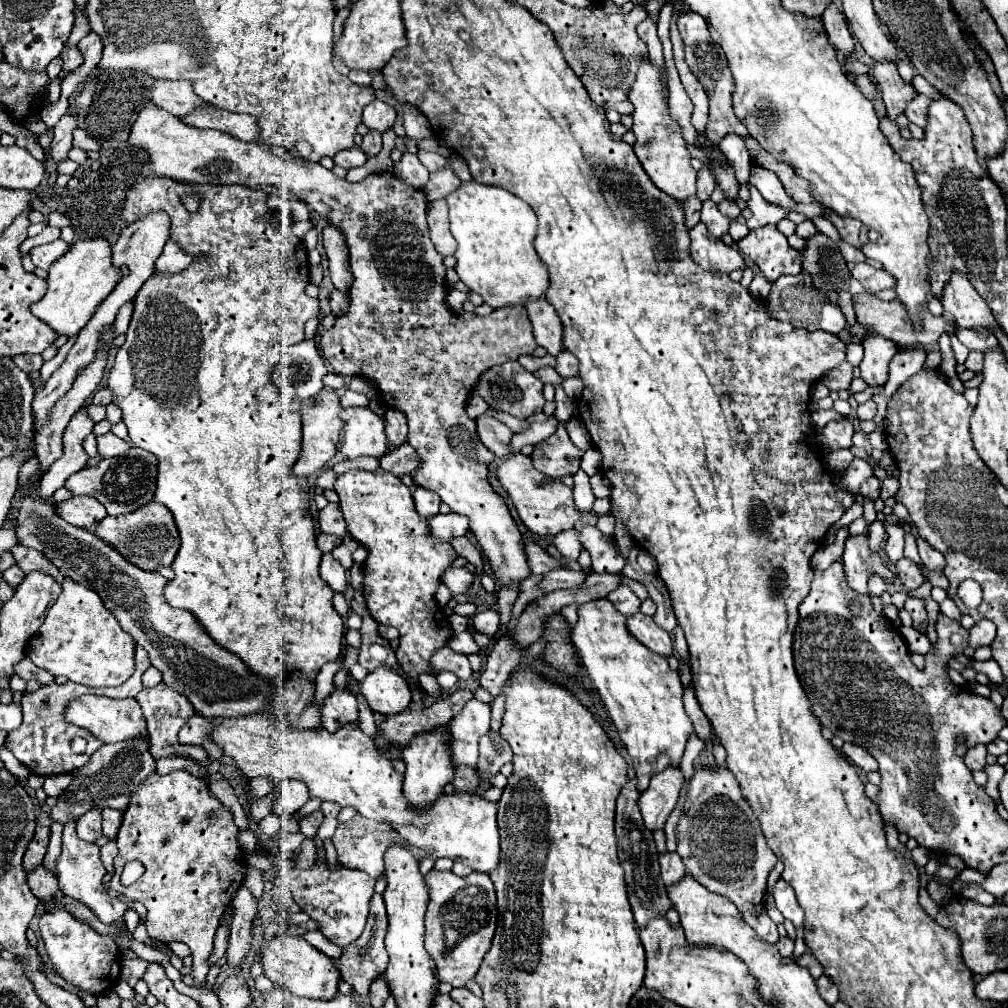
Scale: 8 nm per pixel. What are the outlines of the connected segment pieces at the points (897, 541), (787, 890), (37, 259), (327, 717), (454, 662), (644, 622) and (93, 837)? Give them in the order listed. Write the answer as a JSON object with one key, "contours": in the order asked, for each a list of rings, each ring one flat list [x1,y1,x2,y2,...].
{"contours":[[[886,524,886,532,888,532,888,540,886,540,886,558,888,562,896,562,898,558,902,558,904,552,904,530,898,524]],[[778,880,776,886,774,886,774,892,772,892,774,900,776,900,776,906,778,910,784,914,786,920,790,920,794,924,796,930,802,930,802,924,804,924,804,910,800,908,794,892,792,892,792,886,784,880]],[[58,238,58,240,50,242,50,244,42,244,42,246,32,248,30,256,32,256,34,266,48,270,58,258,62,258,62,256,68,252,68,248,70,248,70,246,68,246,64,240]],[[334,688,322,704,322,726,334,732,348,722,358,724,358,702,348,688]],[[448,644,444,648,440,648,440,650,436,650,432,654,432,660,430,662,432,662,432,670,436,674,440,674,444,670,450,670,460,680,468,680,472,676,472,668,470,668,468,658,464,654,460,654,460,652,454,652]],[[642,612,632,614,632,616,628,616,626,626,628,626,630,634,638,642,642,642,646,648,650,648,650,650,654,650,654,652,658,652,662,656,670,656,674,652,670,634,664,632,660,626,656,626,652,616,646,616]],[[92,808,88,810,86,814,82,814,78,818,78,824,76,824,76,834,80,840,86,840,86,842,96,842,100,836,102,836,102,816,100,816,100,810,98,808]]]}

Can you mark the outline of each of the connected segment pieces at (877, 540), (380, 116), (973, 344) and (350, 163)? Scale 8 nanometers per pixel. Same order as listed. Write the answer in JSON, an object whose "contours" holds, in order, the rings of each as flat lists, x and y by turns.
{"contours":[[[874,520,869,530,869,544,872,552,878,552,882,546,884,546,884,540,886,540,886,532,884,532,884,522,882,520]],[[372,100,370,104,364,106,364,114,362,114,362,122,370,128,370,130,378,130,384,132,388,130,396,120,396,110,382,102,382,100]],[[960,328,960,330,956,332,956,336,958,336,958,340,960,340,966,348,970,348,970,350,980,350,980,352,986,352,988,348,994,348,994,346,998,344,996,336,994,336,992,330,988,330,988,328,978,328,978,330,964,330,964,328]],[[354,146,354,148,350,148,350,150,338,152,338,154,334,156,334,164,350,170,350,168,354,168,354,166,362,166,362,164,366,162,366,158,368,158,366,152,364,152,360,146]]]}

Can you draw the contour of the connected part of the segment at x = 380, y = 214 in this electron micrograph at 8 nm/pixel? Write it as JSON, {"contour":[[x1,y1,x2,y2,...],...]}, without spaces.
{"contour":[[148,102,142,112,138,114,138,120,134,122,132,126,132,132,130,132,130,138,128,138,128,144,144,150,148,154,148,164,150,164,150,170,156,174,156,176,166,176,166,178,174,178,174,180,180,180,180,182,186,182,186,184,240,184,240,186,262,186,262,184,276,184,280,190,290,190,298,200,304,200,318,216,326,218,332,226,336,226,338,230,342,230,342,234,346,236,346,244,350,248,350,266,352,266,352,272,354,272,354,284,350,288,350,308,344,316,338,316,334,326,330,330,326,330,320,338,320,348,322,348,322,354,324,358,330,362,330,366,334,368,336,374,340,376,360,376,360,378,368,378,372,382,378,384,380,388,380,398,382,402,388,406,388,408,396,408,400,412,406,414,408,418,408,444,416,450,418,454,418,468,416,472,412,474,414,482,426,490,432,490,436,492,444,504,448,504,456,514,464,514,470,518,470,530,472,534,478,538,478,544,480,548,484,550,484,554,488,556,496,576,500,578,500,584,508,584,508,582,522,582,530,572,528,572,528,564,526,564,526,556,524,556,524,550,522,550,522,534,516,526,516,522,512,520,510,516,510,510,506,508,504,500,492,490,492,486,488,484,488,464,494,460,494,454,480,442,478,434,476,434,476,422,466,414,466,400,470,396,470,392,474,390,476,382,480,380,480,376,490,370,494,364,504,364,506,360,518,360,518,356,522,354,532,354,534,348,538,346,534,336,532,336,532,324,528,320,528,314,526,314,526,308,524,306,502,306,502,308,496,308,490,316,476,316,476,320,462,320,458,314,454,314,448,304,446,304,446,292,448,292,448,286,446,286,446,268,442,264,442,256,436,252,432,240,430,240,430,230,428,230,428,224,426,224,426,212,428,212,428,198,426,194,420,190,420,188,414,188,414,186,408,186,404,184,400,178,396,178,394,174,390,172,382,172,382,174,370,174,366,176,362,182,348,182,344,178,338,178,332,170,326,170,322,168,318,162,312,162,312,160,304,160,304,158,298,158,296,154,280,148,280,146,266,146,266,144,258,144,258,142,242,142,240,138,234,138,226,132,220,132,220,130,204,130,204,128,194,128,194,126,188,126,184,124,182,120,178,120,176,116,172,116,170,112,166,112,164,108,158,108,156,104]]}

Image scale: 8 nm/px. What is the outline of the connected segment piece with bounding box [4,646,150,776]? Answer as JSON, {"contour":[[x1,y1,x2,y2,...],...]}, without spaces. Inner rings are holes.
{"contour":[[136,648,136,672,132,674,132,678,124,684,124,686,107,687,107,688,90,688,90,686,82,686,82,684,74,684,74,682,66,682,66,684,46,684,40,690,22,696,22,710,24,710,24,722,20,728,8,732,6,738,6,748,24,764,30,768,32,774,38,776,56,776,56,774,68,774,74,768,80,768,86,764,84,756,92,756,94,750,98,750,102,746,102,742,98,742,90,732,86,732,84,728,66,724,62,720,62,712,68,700,82,696,82,694,100,694,100,696,110,696,110,698,128,698,128,696,136,696,140,692,142,686,142,674,146,672,146,668,150,668,150,658,144,652,144,648],[74,736,82,736,88,740,88,748,84,754,74,754,70,750,70,740]]}

